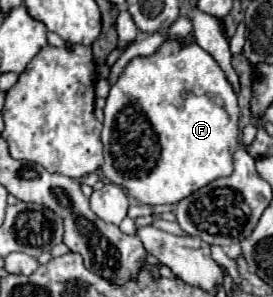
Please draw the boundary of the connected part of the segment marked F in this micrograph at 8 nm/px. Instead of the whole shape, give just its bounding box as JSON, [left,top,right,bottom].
[101,41,239,205]

